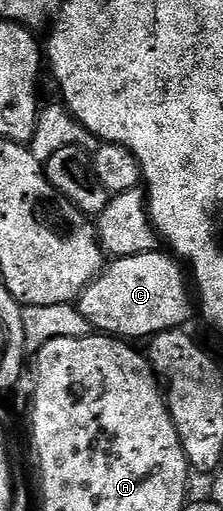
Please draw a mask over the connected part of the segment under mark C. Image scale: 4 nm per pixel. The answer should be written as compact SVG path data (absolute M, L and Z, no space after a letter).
M161 253L113 258L94 278L75 303L94 331L122 340L148 340L159 332L186 325L189 313L195 310L194 303L189 303L191 282L186 267L176 257Z

